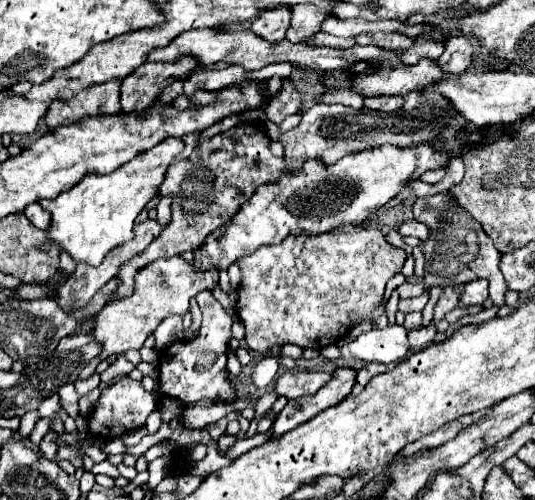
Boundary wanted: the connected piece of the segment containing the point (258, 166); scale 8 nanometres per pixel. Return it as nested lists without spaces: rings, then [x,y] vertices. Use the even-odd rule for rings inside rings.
[[[241,122],[227,132],[201,140],[189,158],[169,166],[159,196],[171,198],[171,224],[145,248],[145,252],[121,266],[117,274],[117,278],[121,278],[117,298],[133,292],[133,278],[139,268],[157,258],[171,258],[185,250],[197,250],[207,234],[221,228],[259,186],[277,182],[283,176],[285,162],[271,154],[269,144],[271,138],[265,134],[261,122]]]

